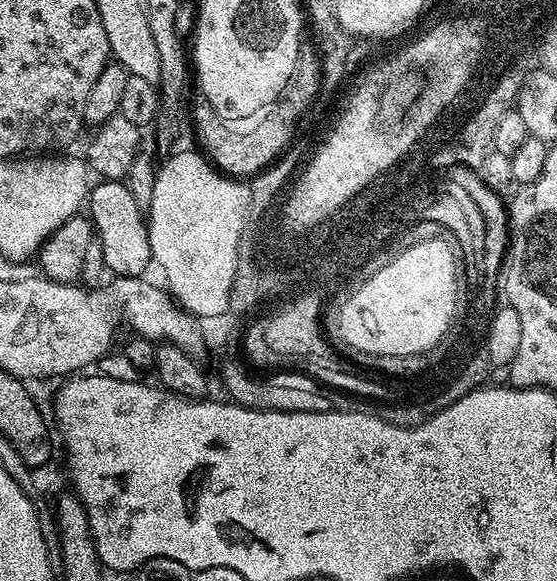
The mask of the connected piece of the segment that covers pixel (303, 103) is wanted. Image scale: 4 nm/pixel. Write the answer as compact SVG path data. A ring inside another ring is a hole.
M302 44L299 59L295 63L295 71L283 87L283 91L265 107L252 112L246 118L223 119L218 113L213 112L208 100L202 95L195 96L193 109L191 105L191 119L193 115L193 129L197 132L197 141L202 145L204 156L220 172L235 179L235 169L245 169L249 165L249 155L276 155L278 158L284 154L289 140L297 133L297 124L301 116L309 109L309 104L317 97L317 92L322 92L321 59L312 44Z

